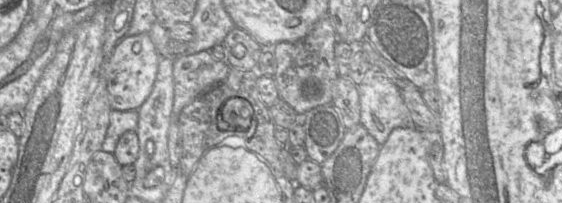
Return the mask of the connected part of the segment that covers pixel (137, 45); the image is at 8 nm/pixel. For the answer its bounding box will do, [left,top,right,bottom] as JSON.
[102,33,161,111]

